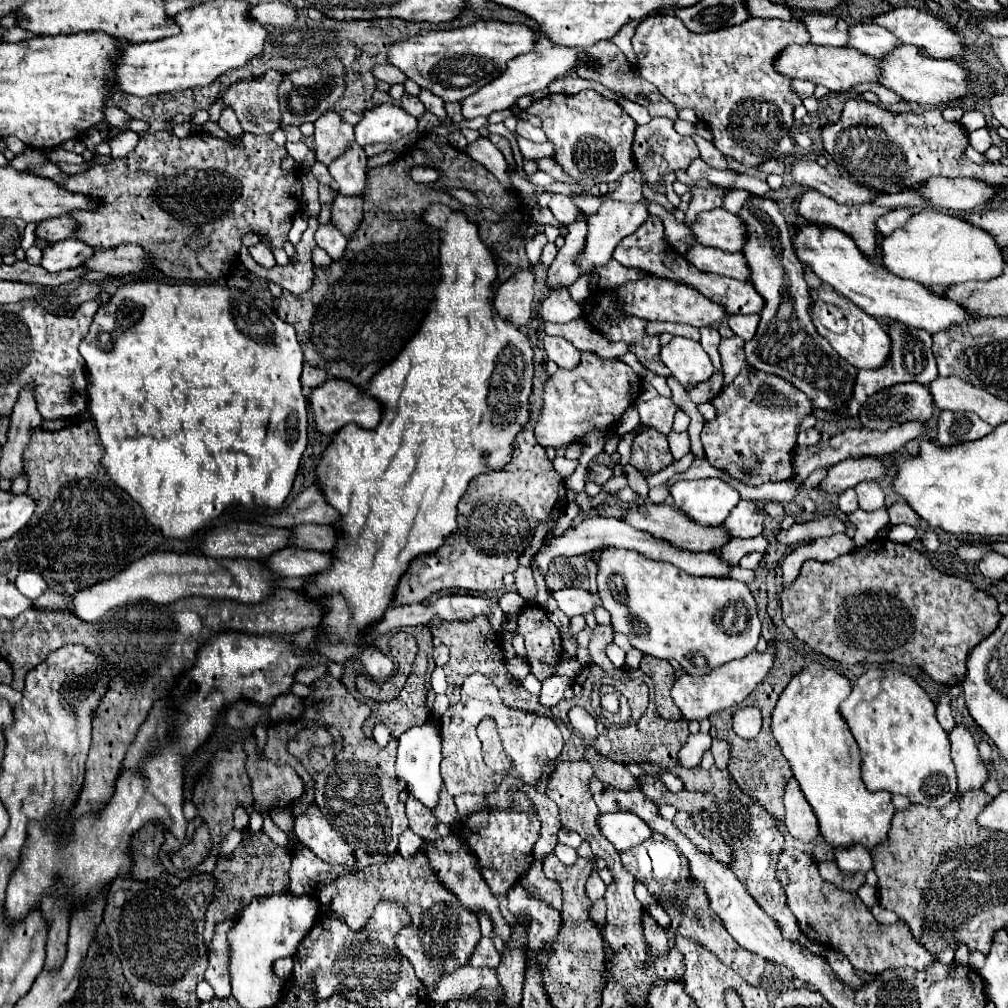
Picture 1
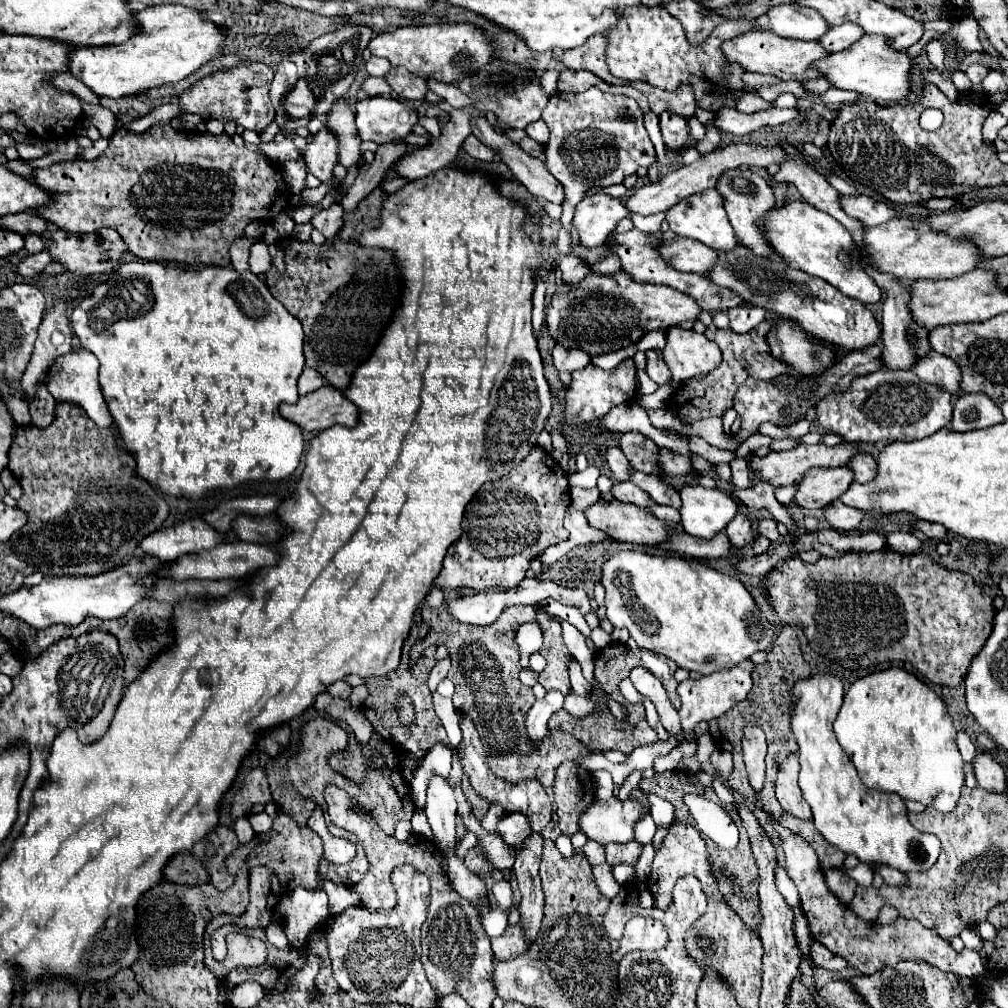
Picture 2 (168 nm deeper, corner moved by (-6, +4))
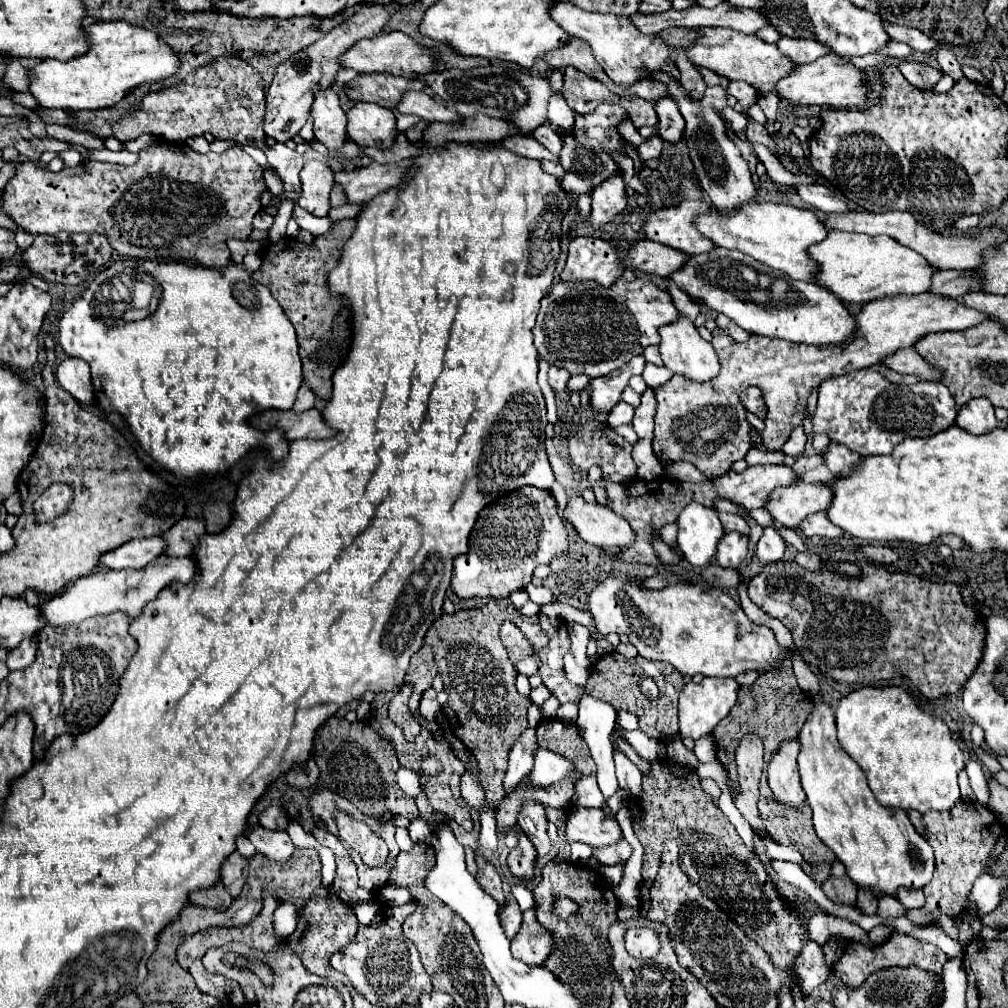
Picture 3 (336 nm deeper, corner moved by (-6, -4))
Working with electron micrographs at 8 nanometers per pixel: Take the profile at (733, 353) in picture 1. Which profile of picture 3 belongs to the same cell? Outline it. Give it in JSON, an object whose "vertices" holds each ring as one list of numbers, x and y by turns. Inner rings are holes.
{"vertices":[[919,293,919,295,893,295,887,299,869,301,861,309,861,313,855,315,855,319,857,319,857,333,841,345,827,345,827,347,825,345,815,347,815,345,807,345,807,343,793,343,793,341,783,341,783,339,765,337,765,335,753,335,749,341,737,343,717,327,713,331,711,345,719,355,719,363,721,363,719,377,715,377,709,383,693,383,693,381,685,381,685,377,673,375,673,379,665,387,655,389,655,393,657,393,657,413,655,413,655,431,653,431,655,455,659,459,689,461,701,473,705,473,709,479,721,477,731,469,731,465,735,461,743,459,745,453,751,449,751,437,749,437,751,425,745,417,745,407,739,401,739,393,745,391,749,385,759,387,763,391,763,397,767,403,765,431,761,433,763,443,769,451,779,451,787,443,791,431,795,427,803,425,803,419,807,413,807,399,809,399,811,391,819,389,819,385,825,379,839,377,839,375,845,375,849,371,873,367,879,361,883,361,885,357,897,353,899,349,913,347,921,337,925,337,929,333,963,331,969,327,977,327,985,319,989,319,989,315,985,315,977,309,971,309,971,307,963,305,961,301,951,299,951,297,943,297,943,295,935,295,935,293]]}

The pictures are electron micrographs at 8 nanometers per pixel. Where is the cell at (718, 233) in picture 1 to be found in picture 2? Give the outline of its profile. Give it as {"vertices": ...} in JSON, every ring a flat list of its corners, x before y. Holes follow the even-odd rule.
{"vertices":[[715,189,695,193,691,197,687,197,685,201,677,203,673,209,669,209,665,213,665,221,667,221,669,229,675,235,701,241,701,243,705,243,707,247,711,247,715,251,729,251,729,249,733,249,737,245,735,231,733,231,733,227,731,227,731,223,727,219,727,213,723,209,723,199]]}

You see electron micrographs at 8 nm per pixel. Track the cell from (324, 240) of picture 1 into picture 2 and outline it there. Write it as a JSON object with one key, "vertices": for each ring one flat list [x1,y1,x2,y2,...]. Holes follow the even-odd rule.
{"vertices":[[333,203,331,207,315,213,309,223,325,237,333,237,343,225,343,207,339,203]]}

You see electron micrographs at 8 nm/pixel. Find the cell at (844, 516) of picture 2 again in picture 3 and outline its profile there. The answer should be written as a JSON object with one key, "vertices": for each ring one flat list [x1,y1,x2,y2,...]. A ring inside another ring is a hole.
{"vertices":[[819,511,819,513,809,515,809,517,799,525,799,529,801,529,803,535,807,535,807,537,821,535,821,537,827,537,827,539,839,539,839,537,845,535,843,529,839,529,837,525,833,525,833,523,827,519,827,513,825,513,825,511]]}

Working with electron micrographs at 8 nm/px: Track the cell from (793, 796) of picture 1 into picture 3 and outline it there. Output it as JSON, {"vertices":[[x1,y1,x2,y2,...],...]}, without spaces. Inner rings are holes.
{"vertices":[[787,741,785,747,781,747,775,757,769,763,769,787,775,793,777,801,783,805,789,805,793,809,799,809,805,805,807,797,799,781,799,771,797,771,797,755,799,755,799,745,795,741]]}

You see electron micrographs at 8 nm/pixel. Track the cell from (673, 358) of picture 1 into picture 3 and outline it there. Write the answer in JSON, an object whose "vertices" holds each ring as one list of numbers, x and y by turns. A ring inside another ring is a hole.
{"vertices":[[679,317,677,323,663,325,659,329,659,335,661,335,659,349,661,349,661,357,663,357,663,363,667,369,671,369,673,373,683,375,691,381,697,381,697,383,711,381,719,375,719,361,717,361,717,353,715,353,713,345,707,343,705,339,701,339,695,325,687,317]]}

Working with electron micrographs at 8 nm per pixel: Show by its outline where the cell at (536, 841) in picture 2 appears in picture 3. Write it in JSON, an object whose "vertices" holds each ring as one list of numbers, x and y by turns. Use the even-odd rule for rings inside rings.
{"vertices":[[521,833,519,843,515,849,511,849,507,863,509,863,509,871,521,879,521,881,531,881,535,877,535,859,537,859,537,851,533,847,533,843]]}

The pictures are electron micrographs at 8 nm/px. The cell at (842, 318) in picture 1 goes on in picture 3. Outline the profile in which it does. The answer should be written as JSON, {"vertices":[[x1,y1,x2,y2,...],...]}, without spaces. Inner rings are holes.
{"vertices":[[717,247,711,253,691,257,681,271,671,275,671,279,693,301,705,303,709,309,731,317,737,325,757,335,795,343,837,345,845,343,857,331,855,317,831,291,825,291,815,283,793,281,785,273,777,273,749,255,745,257,741,251]]}

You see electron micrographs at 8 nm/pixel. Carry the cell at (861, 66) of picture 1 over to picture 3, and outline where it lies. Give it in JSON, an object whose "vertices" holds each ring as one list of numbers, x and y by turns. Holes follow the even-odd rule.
{"vertices":[[701,27,699,33,701,33,701,39,687,49,689,61,697,67,699,65,707,67,715,71,717,75,723,75,731,81,747,81,759,93,775,93,777,81,787,77,795,69,795,63,789,57,785,57,775,43,773,45,765,43,757,35,747,35,747,33,741,33,735,29,723,29,723,27]]}

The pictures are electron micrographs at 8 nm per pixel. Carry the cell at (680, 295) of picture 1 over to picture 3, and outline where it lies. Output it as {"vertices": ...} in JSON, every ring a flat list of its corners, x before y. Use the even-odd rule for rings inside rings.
{"vertices":[[619,279,611,287,603,287,595,281,559,281,551,289,549,295,541,299,541,311,537,315,537,325,533,327,535,347,541,357,545,357,551,365,561,365,569,369,571,375,585,373,589,377,607,375,621,365,625,365,631,357,641,355,647,345,659,343,659,327,675,323,679,313,673,305,673,299,667,291,655,287,655,283,647,279]]}

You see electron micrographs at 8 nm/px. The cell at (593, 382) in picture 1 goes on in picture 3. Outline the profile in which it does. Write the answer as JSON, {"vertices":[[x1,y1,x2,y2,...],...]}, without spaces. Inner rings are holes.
{"vertices":[[637,355,633,357,625,367,597,377,591,381,591,407,597,413,609,413,619,401,621,401,621,391,629,385,631,375,641,375,645,367,645,357]]}

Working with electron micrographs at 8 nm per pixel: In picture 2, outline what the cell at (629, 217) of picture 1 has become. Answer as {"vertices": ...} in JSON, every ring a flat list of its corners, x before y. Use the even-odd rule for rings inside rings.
{"vertices":[[739,143,739,145,727,145,723,149,715,149,713,153,701,155,695,163,691,165,683,165,675,171,669,171,667,175,663,175,657,183,647,183,641,189,637,189,629,199,627,199,627,207,633,213,639,215,653,215,659,211,667,211,673,205,677,205,679,201,683,201,689,195,707,191,711,187,715,187,719,175,727,169,735,169,741,165,749,165,749,167,769,167,771,163,781,165,783,163,783,153,777,147,763,147,763,145,747,145,747,143]]}

